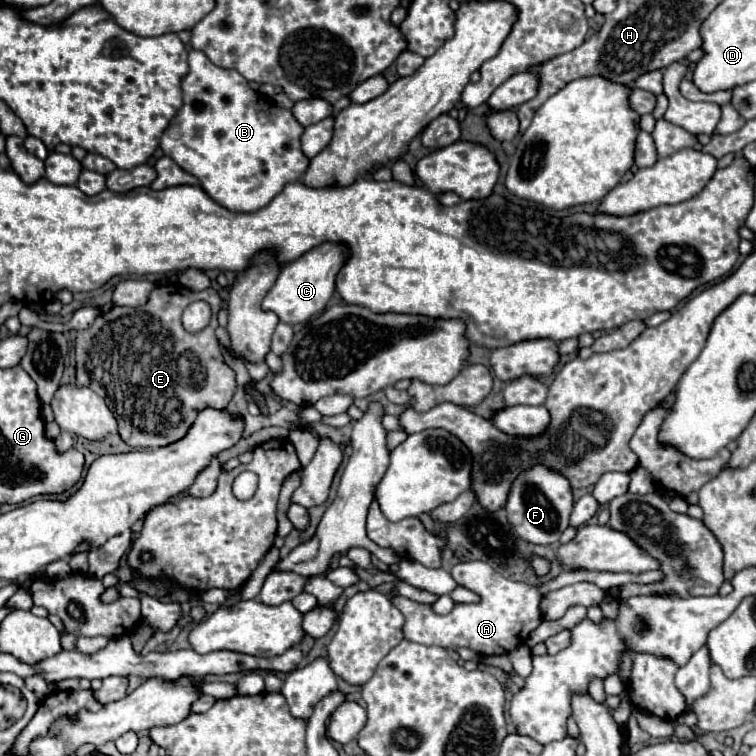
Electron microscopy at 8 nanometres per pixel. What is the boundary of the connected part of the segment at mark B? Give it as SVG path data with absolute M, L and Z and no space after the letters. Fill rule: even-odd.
M190 50L188 62L190 72L182 82L184 106L170 122L172 130L166 130L162 134L160 148L178 166L182 166L182 170L196 176L202 190L206 190L206 194L210 194L214 202L222 202L222 206L234 212L260 210L270 202L270 198L274 198L274 194L282 192L282 186L298 182L304 176L310 164L310 160L300 150L300 136L304 128L296 122L290 110L266 106L262 96L254 92L236 70L226 70L212 64L200 50ZM194 128L202 128L200 136L194 136Z

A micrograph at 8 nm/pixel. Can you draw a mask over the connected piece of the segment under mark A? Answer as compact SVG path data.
M464 562L456 564L452 568L454 580L476 592L480 596L478 604L454 604L452 612L440 616L434 614L428 604L418 604L414 600L408 600L404 596L394 596L394 606L404 614L404 638L428 644L428 646L440 646L440 648L472 648L478 654L508 654L516 646L524 644L528 634L538 628L542 622L540 612L540 600L542 594L538 588L514 582L498 574L492 566L486 566L486 562Z

